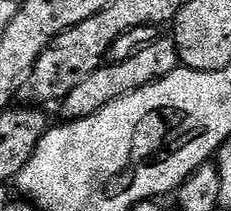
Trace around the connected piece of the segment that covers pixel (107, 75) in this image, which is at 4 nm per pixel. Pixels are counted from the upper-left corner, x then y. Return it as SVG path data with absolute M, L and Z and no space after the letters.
M158 38L151 42L146 48L141 48L134 56L129 56L123 62L102 63L71 94L67 94L65 99L60 101L59 108L66 121L82 120L107 106L111 102L118 100L120 96L126 96L128 92L139 90L143 86L153 83L155 80L163 79L167 74L176 72L179 67L176 42L172 38Z

